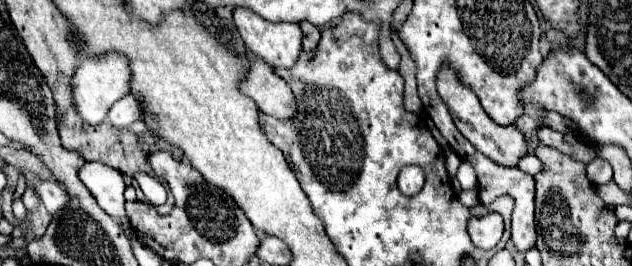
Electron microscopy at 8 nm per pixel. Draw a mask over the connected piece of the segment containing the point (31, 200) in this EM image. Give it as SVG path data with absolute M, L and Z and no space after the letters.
M26 188L24 196L22 196L22 202L24 202L24 206L26 206L26 210L28 210L28 212L36 210L36 208L42 204L40 196L36 196L36 192L32 192L32 188Z

